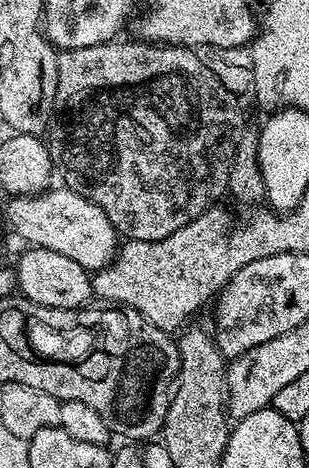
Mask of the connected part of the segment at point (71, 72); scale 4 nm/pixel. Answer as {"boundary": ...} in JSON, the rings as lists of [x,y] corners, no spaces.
{"boundary":[[[110,41],[83,49],[61,51],[58,54],[57,92],[51,126],[47,131],[47,146],[56,170],[65,178],[64,186],[68,190],[79,193],[84,199],[89,199],[95,205],[99,205],[99,209],[107,213],[118,236],[126,240],[159,241],[163,237],[171,237],[171,233],[195,221],[203,212],[214,206],[215,201],[220,200],[217,198],[221,194],[223,196],[226,194],[229,170],[232,168],[232,159],[235,157],[236,145],[239,143],[243,126],[241,107],[237,104],[240,102],[238,96],[231,94],[223,85],[223,81],[219,81],[219,77],[215,77],[215,73],[211,73],[211,69],[207,69],[203,61],[199,61],[196,50],[188,47],[174,47],[172,43],[119,42]]]}

